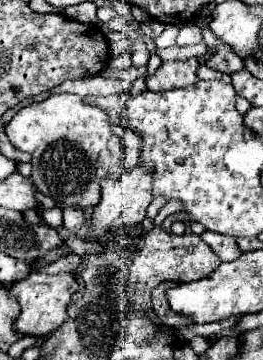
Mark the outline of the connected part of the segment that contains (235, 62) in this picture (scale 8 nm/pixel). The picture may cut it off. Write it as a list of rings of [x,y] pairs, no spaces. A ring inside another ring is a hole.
[[[203,27],[201,33],[203,33],[203,41],[207,43],[207,47],[213,47],[215,49],[215,55],[209,57],[207,63],[205,63],[209,69],[221,71],[221,73],[227,73],[227,75],[243,69],[243,59],[239,55],[235,55],[231,51],[231,47],[223,45],[221,39],[217,39],[215,35],[211,35],[211,29],[209,27]]]

